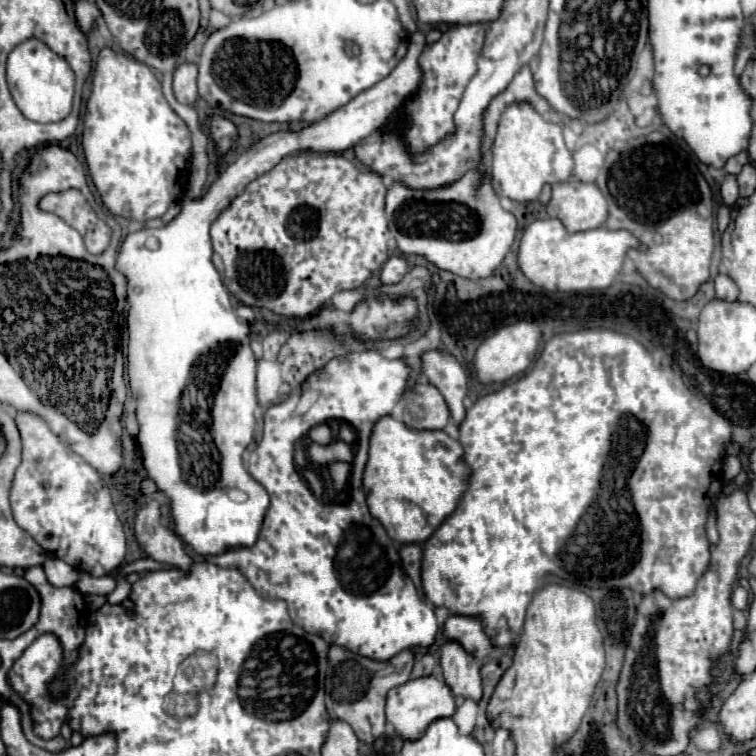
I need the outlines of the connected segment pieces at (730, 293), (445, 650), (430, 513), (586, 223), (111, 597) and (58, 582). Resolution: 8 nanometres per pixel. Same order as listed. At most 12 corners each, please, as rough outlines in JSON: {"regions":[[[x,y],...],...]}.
{"regions":[[[727,275],[715,277],[719,299],[737,299],[739,287]],[[457,641],[439,663],[455,695],[481,699],[481,665]],[[389,415],[363,487],[393,541],[425,543],[459,505],[461,443]],[[595,183],[553,185],[545,209],[569,231],[597,229],[607,201]],[[124,576],[114,591],[107,596],[112,605],[122,603],[128,597],[131,584]],[[49,557],[45,571],[55,587],[75,585],[79,571],[65,561]]]}

